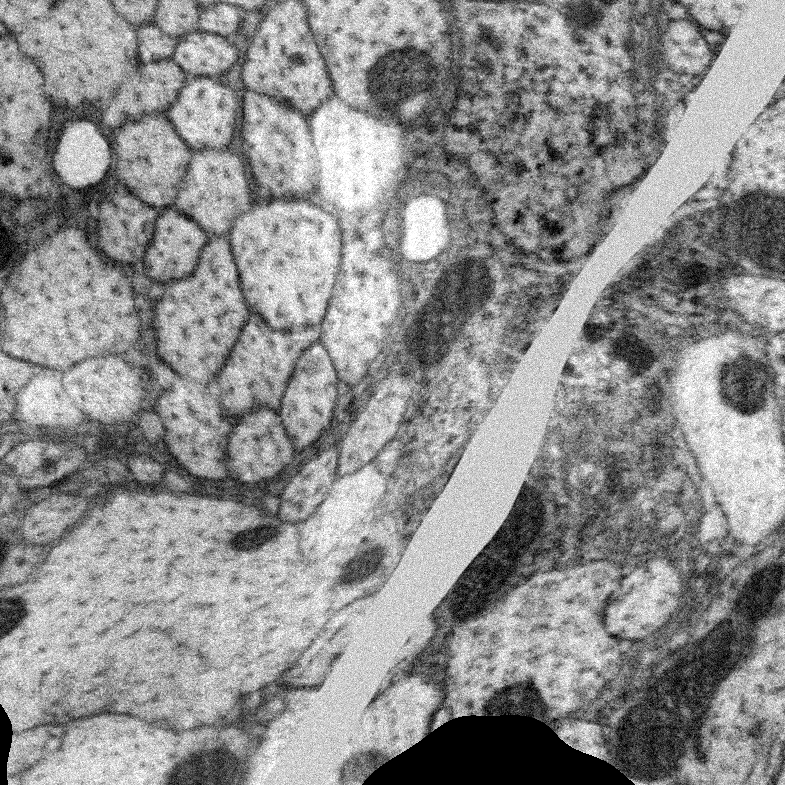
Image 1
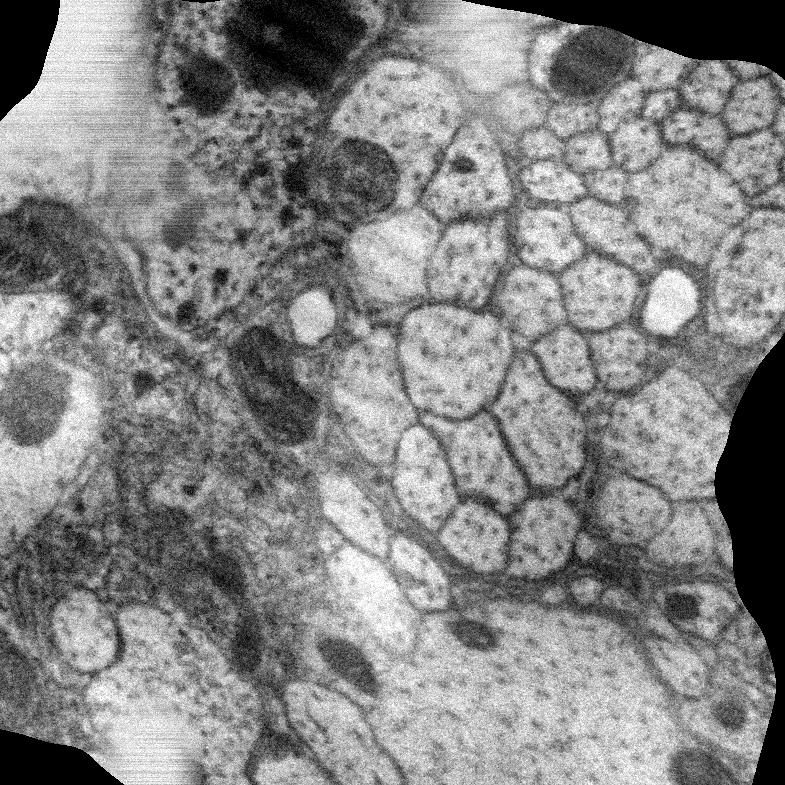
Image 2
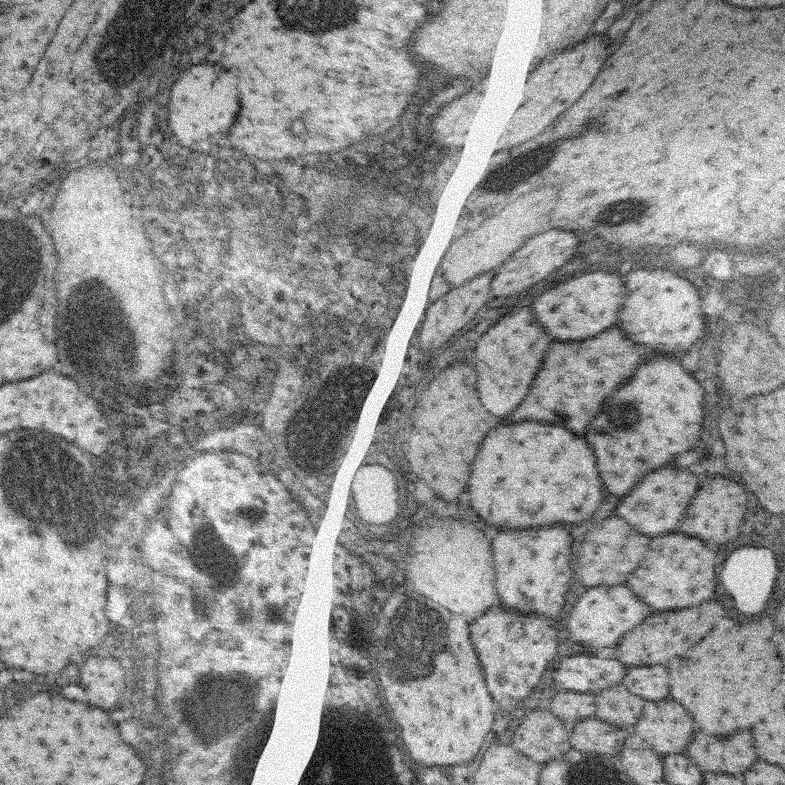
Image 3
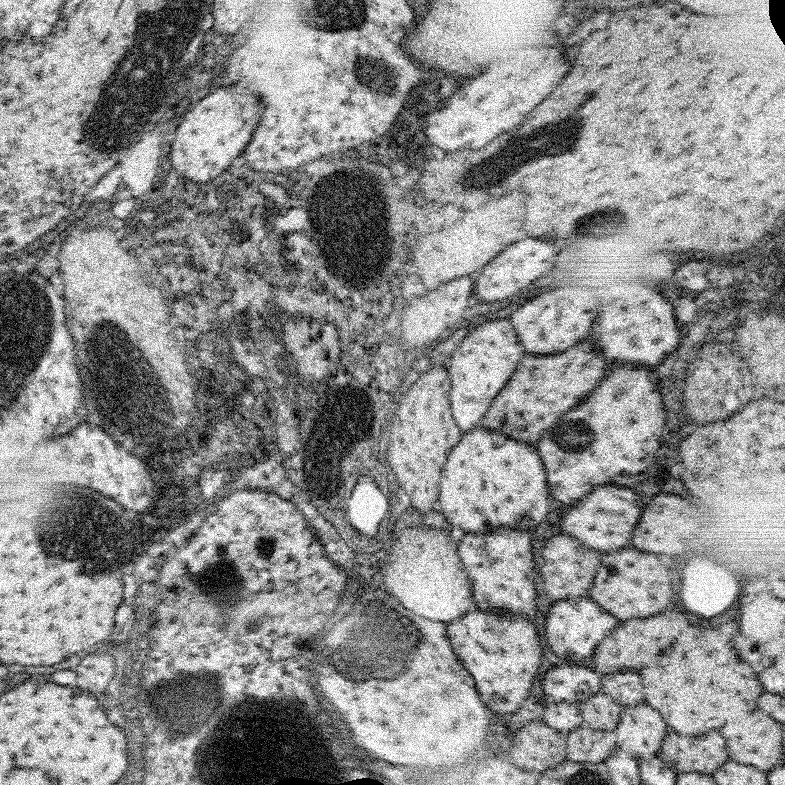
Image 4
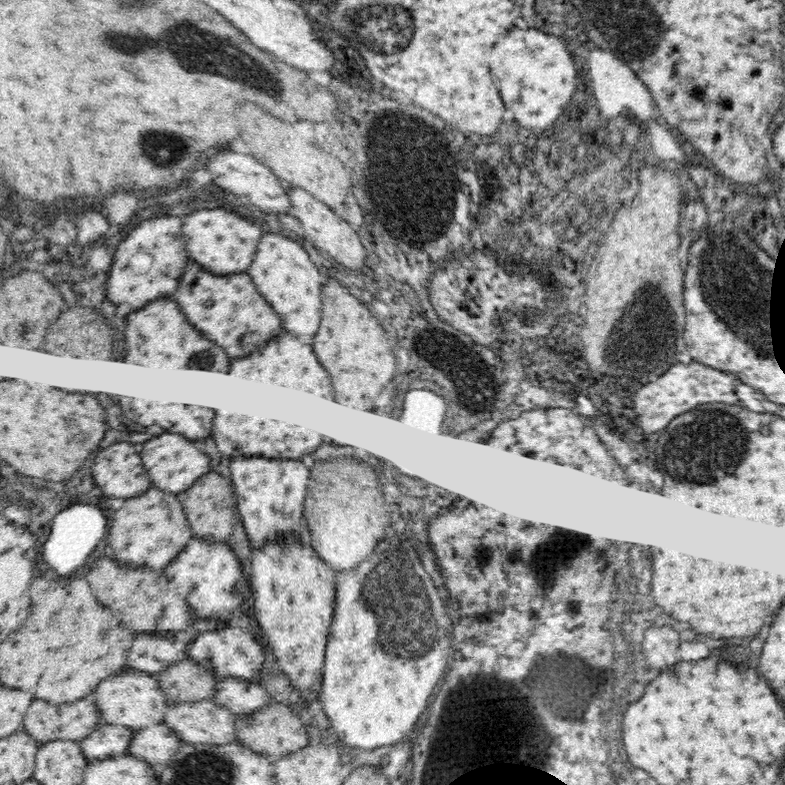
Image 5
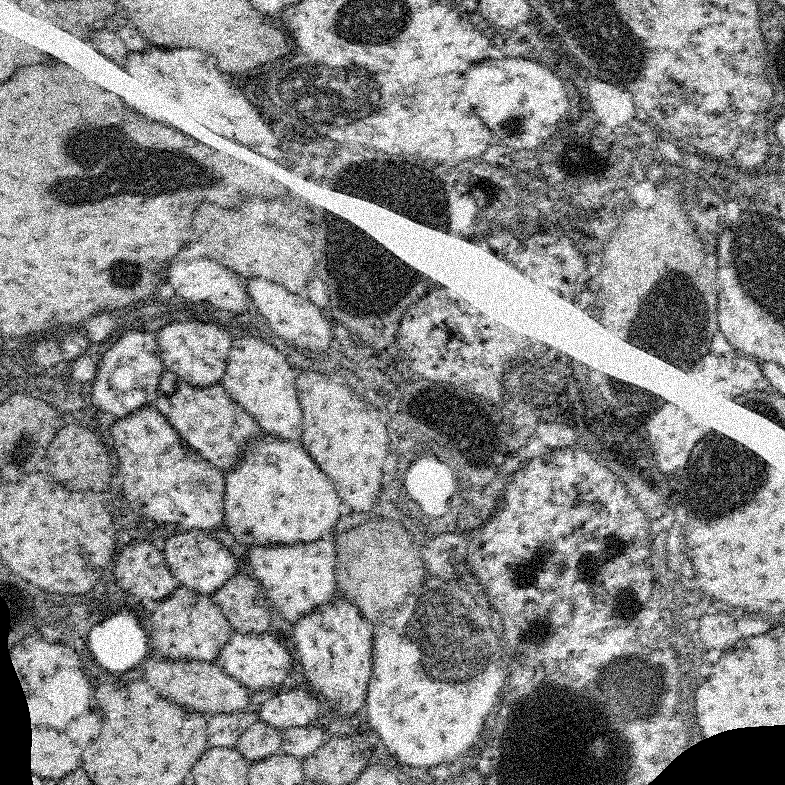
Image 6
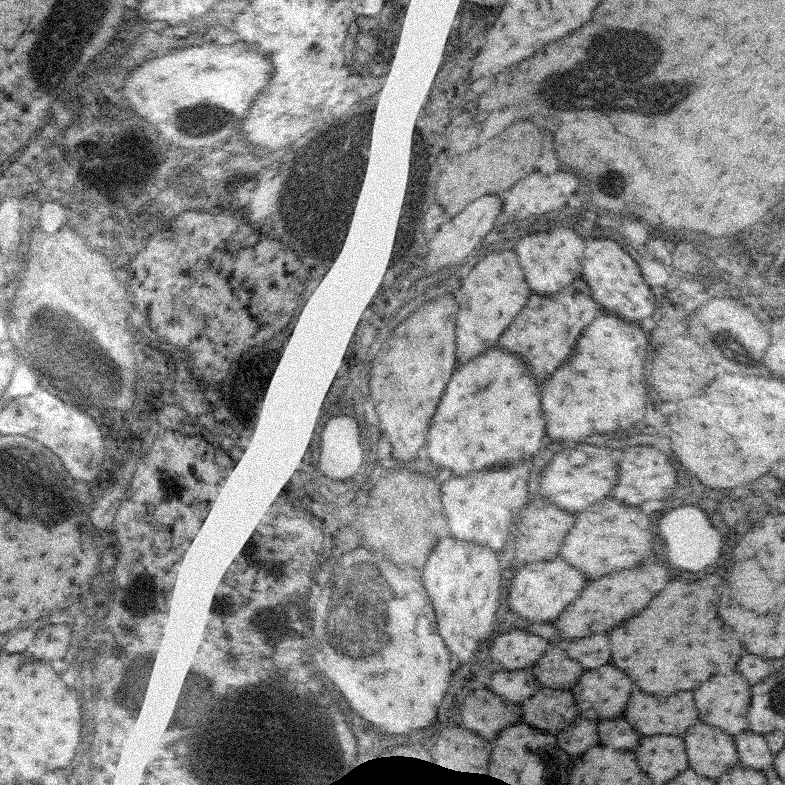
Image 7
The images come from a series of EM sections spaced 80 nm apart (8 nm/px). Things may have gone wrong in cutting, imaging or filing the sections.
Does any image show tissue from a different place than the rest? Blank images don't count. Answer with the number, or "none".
none

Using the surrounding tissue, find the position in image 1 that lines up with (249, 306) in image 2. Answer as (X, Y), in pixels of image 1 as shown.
(489, 234)

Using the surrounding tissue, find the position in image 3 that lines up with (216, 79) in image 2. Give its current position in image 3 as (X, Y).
(232, 711)

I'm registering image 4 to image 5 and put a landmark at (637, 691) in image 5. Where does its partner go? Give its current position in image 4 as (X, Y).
(116, 711)

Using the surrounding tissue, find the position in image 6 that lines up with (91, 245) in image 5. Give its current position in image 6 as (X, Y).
(77, 366)

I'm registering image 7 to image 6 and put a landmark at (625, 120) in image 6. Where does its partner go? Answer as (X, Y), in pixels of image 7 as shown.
(57, 130)

